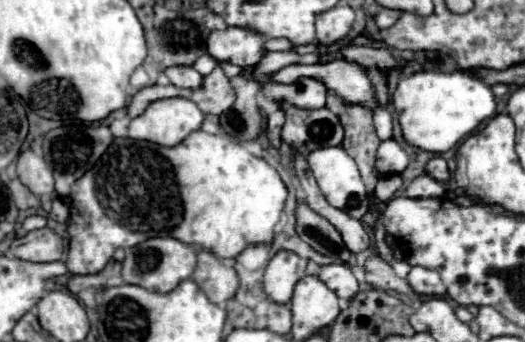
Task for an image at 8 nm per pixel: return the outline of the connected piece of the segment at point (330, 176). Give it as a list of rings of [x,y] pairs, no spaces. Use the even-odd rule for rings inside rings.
[[[322,147],[322,149],[318,149],[318,151],[312,151],[312,153],[306,157],[306,161],[308,161],[308,165],[310,165],[312,175],[316,177],[318,187],[322,189],[324,197],[328,199],[328,203],[330,203],[332,207],[342,209],[344,213],[348,213],[348,215],[354,217],[354,219],[362,219],[362,217],[368,213],[370,201],[368,201],[364,183],[362,183],[362,179],[360,179],[358,167],[356,167],[354,159],[352,159],[350,155],[346,155],[346,151],[344,151],[342,147]]]

